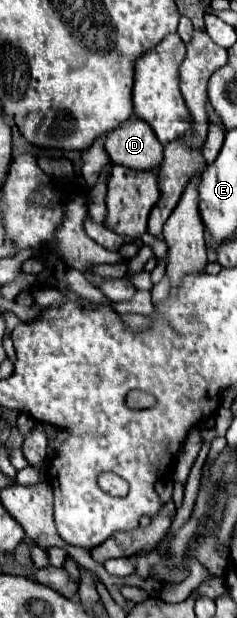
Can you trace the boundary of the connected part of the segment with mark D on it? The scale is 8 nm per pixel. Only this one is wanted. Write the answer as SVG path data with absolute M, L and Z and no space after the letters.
M127 120L113 130L105 142L113 164L131 170L159 170L163 164L163 144L143 120Z

